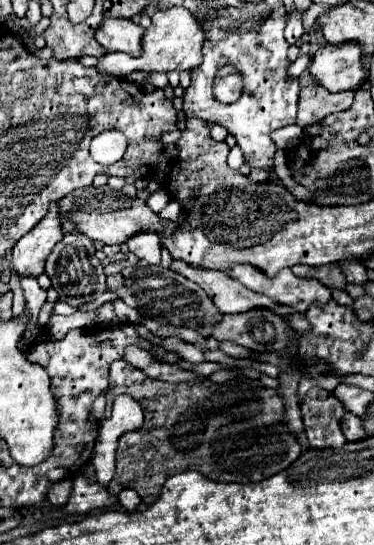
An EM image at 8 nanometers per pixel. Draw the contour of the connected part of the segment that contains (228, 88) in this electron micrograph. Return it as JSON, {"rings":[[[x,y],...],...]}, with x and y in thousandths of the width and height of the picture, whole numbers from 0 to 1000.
{"rings":[[[620,116],[588,123],[572,147],[572,174],[594,189],[623,189],[642,178],[647,167],[647,141]]]}

